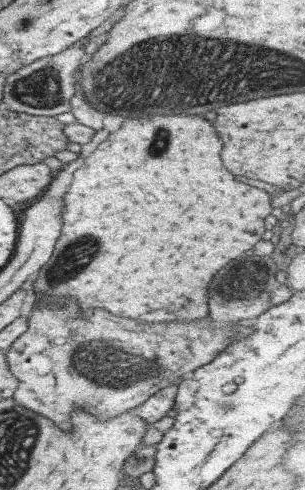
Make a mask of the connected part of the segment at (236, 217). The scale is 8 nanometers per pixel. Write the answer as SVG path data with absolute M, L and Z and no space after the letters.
M148 116L148 118L134 118L134 120L126 120L122 126L111 132L104 141L100 142L95 147L96 150L92 150L90 154L82 160L80 168L74 170L72 184L70 184L68 192L66 192L64 198L62 198L62 200L64 200L64 208L62 208L62 230L60 230L60 236L58 236L58 240L56 240L54 252L52 252L50 260L46 262L46 268L40 268L38 274L32 277L32 290L34 296L36 296L37 293L46 294L46 296L50 296L50 298L57 303L68 300L68 298L74 298L74 300L78 302L78 306L80 306L81 313L82 310L104 308L104 310L110 310L112 314L122 314L122 316L138 318L138 320L146 320L146 322L190 322L194 319L206 319L208 315L208 294L206 294L206 286L208 286L208 282L212 280L212 276L214 276L214 274L216 274L216 272L218 272L226 262L238 258L240 254L245 254L246 250L251 250L254 247L254 244L256 244L258 240L261 240L262 232L264 232L263 220L272 210L270 207L272 196L270 194L262 189L236 182L236 180L232 178L232 174L230 174L226 168L222 168L222 162L220 162L220 152L222 152L222 150L220 150L220 146L222 146L221 140L218 140L218 136L216 136L216 132L212 130L212 126L210 126L206 120L198 118L198 116Z

